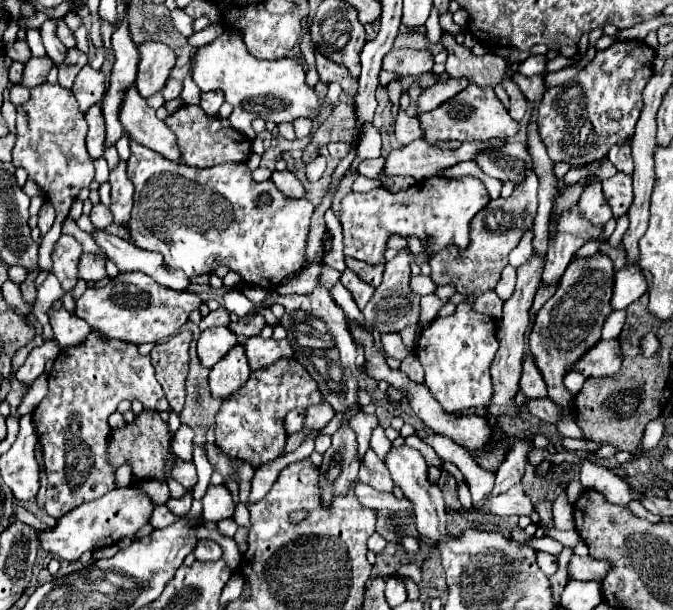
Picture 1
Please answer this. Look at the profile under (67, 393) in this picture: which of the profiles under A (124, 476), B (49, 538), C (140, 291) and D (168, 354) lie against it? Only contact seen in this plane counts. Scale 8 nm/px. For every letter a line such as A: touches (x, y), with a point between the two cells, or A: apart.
A: touches (115, 478)
B: touches (87, 501)
C: touches (115, 338)
D: touches (158, 381)

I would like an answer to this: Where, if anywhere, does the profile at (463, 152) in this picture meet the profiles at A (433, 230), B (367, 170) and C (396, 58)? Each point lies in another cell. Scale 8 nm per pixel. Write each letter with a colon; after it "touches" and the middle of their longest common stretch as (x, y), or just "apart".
A: touches (427, 179)
B: touches (382, 169)
C: apart

